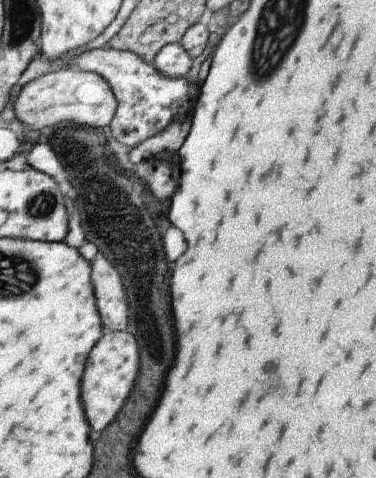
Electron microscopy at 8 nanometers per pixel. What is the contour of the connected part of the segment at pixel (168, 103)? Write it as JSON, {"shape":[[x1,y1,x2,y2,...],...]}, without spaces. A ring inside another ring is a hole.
{"shape":[[112,47,91,48,83,51,70,60,70,64,63,68,73,68,78,72,91,72,101,76,112,89,114,98,116,99,116,108,109,123,112,136,121,144,135,146,145,141,154,133,161,131,170,119,175,116,189,116,193,111,192,107,198,94,195,83,187,83,183,78,168,78,162,76,155,68,133,52,118,50]]}

